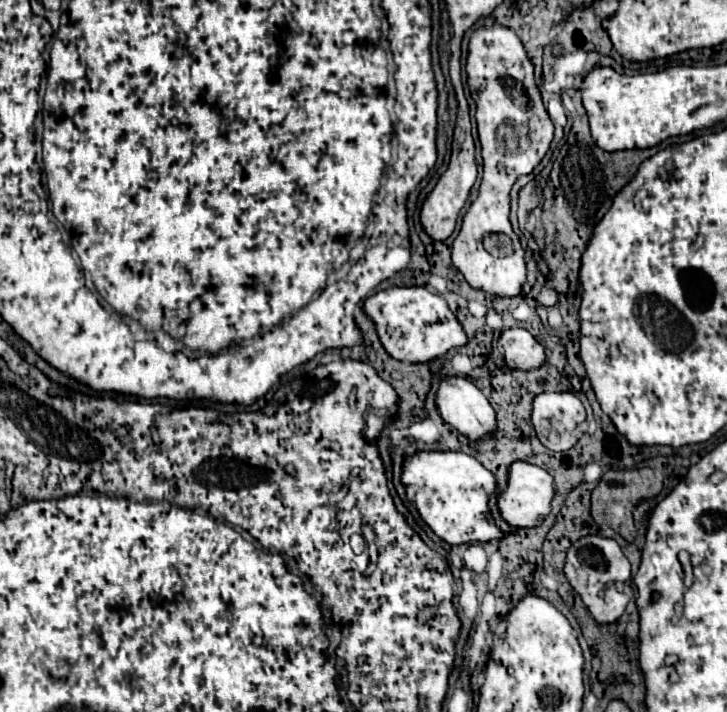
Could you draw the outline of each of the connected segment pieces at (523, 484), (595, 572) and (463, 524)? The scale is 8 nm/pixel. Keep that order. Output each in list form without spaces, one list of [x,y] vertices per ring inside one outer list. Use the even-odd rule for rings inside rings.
[[[512,462],[508,466],[506,490],[498,494],[498,510],[512,528],[532,528],[538,526],[544,520],[544,516],[550,512],[552,494],[554,494],[552,476],[546,470],[528,462]]]
[[[582,536],[566,552],[566,564],[564,574],[570,586],[576,590],[576,594],[582,598],[586,608],[590,610],[592,618],[598,624],[610,624],[616,622],[622,612],[626,610],[628,600],[632,598],[630,588],[630,562],[622,554],[616,540],[602,538],[602,536]]]
[[[418,450],[410,456],[404,456],[400,482],[406,488],[416,486],[414,506],[422,520],[444,542],[490,542],[502,536],[488,512],[488,498],[496,492],[496,480],[494,474],[486,470],[476,458],[452,450]]]

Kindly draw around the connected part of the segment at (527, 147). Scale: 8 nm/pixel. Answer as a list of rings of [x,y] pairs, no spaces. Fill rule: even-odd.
[[[480,26],[478,30],[474,30],[474,34],[470,36],[468,42],[468,56],[466,56],[466,76],[468,76],[468,88],[470,94],[476,102],[476,124],[478,124],[478,138],[480,138],[480,146],[482,146],[482,160],[484,160],[484,174],[482,174],[482,184],[480,184],[480,194],[478,198],[470,204],[464,220],[462,220],[462,228],[458,232],[458,236],[454,238],[452,244],[452,264],[464,274],[466,282],[472,288],[484,290],[488,294],[496,294],[496,296],[516,296],[520,292],[520,286],[524,284],[526,278],[526,266],[522,260],[522,246],[518,242],[518,236],[512,232],[510,228],[510,202],[508,202],[508,192],[512,188],[512,184],[516,182],[518,174],[530,174],[538,162],[544,158],[544,154],[548,152],[548,146],[554,138],[554,124],[548,118],[548,112],[542,104],[538,86],[534,82],[534,66],[528,60],[524,46],[520,42],[520,38],[506,26]],[[490,232],[502,232],[508,234],[512,238],[512,242],[516,242],[516,250],[512,254],[512,260],[498,260],[494,256],[490,256],[482,246],[480,240],[484,234]]]

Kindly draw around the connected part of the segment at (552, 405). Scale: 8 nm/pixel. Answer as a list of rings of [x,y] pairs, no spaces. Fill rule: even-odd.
[[[542,392],[534,398],[532,402],[532,414],[530,414],[532,426],[536,430],[538,440],[554,452],[564,452],[572,448],[578,438],[584,434],[584,424],[586,424],[586,410],[582,402],[570,394],[570,392]]]

